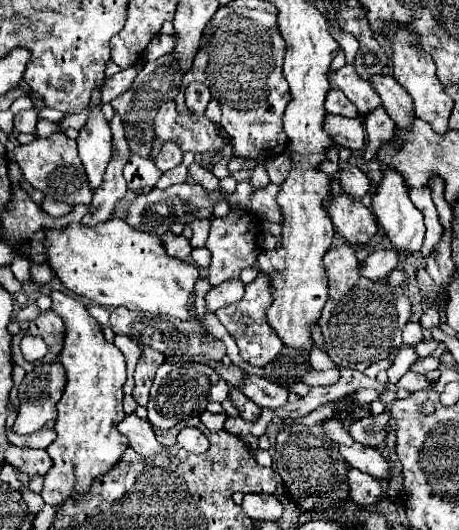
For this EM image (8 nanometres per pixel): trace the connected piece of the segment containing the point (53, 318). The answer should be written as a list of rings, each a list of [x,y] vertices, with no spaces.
[[[47,310],[47,312],[41,312],[33,322],[29,322],[27,332],[21,332],[19,334],[19,340],[25,334],[45,338],[45,344],[47,344],[49,352],[47,352],[45,360],[39,362],[39,364],[51,364],[55,360],[55,354],[59,354],[59,334],[61,332],[63,332],[63,320],[55,312]]]

